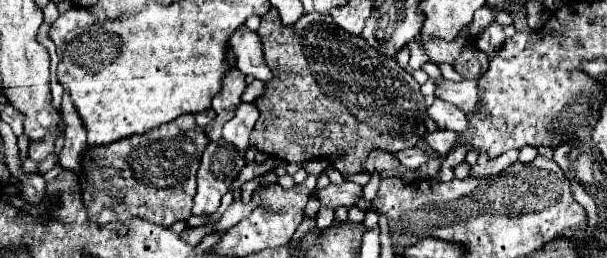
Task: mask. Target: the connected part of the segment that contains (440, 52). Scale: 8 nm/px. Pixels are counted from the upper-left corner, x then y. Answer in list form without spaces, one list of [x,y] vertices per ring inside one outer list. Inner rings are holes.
[[[467,29],[453,41],[453,43],[441,43],[441,39],[433,39],[429,43],[423,43],[425,51],[429,53],[433,63],[453,63],[453,59],[457,59],[457,55],[463,51],[463,47],[469,45],[469,37],[467,37]]]

